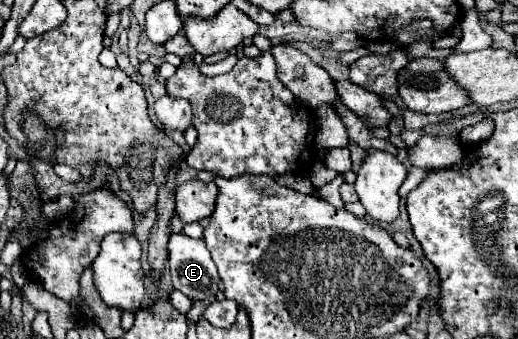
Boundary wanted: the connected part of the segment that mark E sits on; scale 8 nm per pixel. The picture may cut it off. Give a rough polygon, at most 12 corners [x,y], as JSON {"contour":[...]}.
{"contour":[[171,234],[173,288],[193,300],[219,292],[203,240]]}

